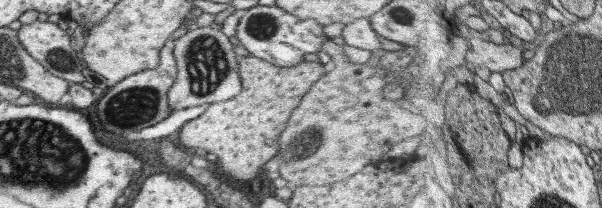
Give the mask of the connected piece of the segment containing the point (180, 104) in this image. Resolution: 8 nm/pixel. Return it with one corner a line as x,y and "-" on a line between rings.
194,27
173,41
171,50
176,67
176,76
167,92
170,112
200,106
210,102
222,102
238,94
240,78
237,70
237,55
221,31
212,27

